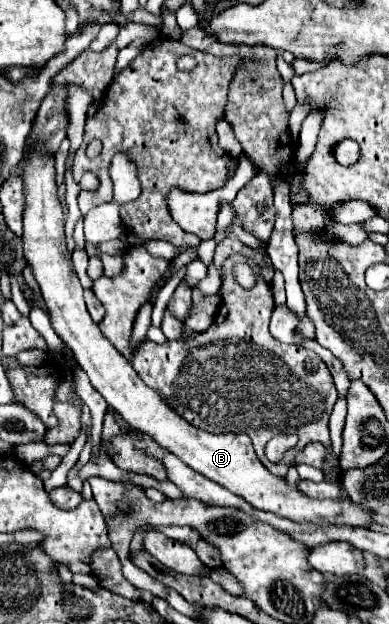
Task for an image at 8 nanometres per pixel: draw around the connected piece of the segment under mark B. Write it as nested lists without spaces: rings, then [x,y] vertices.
[[[27,144],[25,152],[23,152],[23,160],[19,162],[19,166],[23,168],[21,180],[23,180],[23,196],[25,196],[25,208],[23,208],[23,252],[25,252],[25,260],[29,264],[29,268],[33,270],[35,280],[39,282],[41,288],[41,296],[49,308],[49,316],[51,316],[51,324],[55,328],[55,332],[63,338],[63,342],[67,344],[67,348],[73,352],[77,364],[87,372],[93,388],[107,400],[107,404],[117,410],[135,430],[149,434],[159,446],[163,446],[165,450],[169,450],[171,454],[179,456],[179,460],[183,460],[185,464],[189,464],[189,468],[193,468],[195,472],[207,476],[209,480],[225,486],[227,490],[231,490],[233,494],[241,496],[243,500],[247,500],[249,504],[253,504],[253,508],[257,510],[265,510],[265,512],[273,512],[277,516],[289,518],[293,522],[309,522],[309,524],[317,524],[317,526],[351,526],[351,528],[369,528],[369,524],[373,522],[373,510],[365,508],[363,504],[353,502],[349,496],[345,498],[327,498],[327,500],[313,500],[309,496],[305,496],[303,492],[299,492],[295,486],[291,486],[285,478],[273,476],[255,456],[253,444],[249,440],[249,436],[245,434],[211,434],[205,432],[201,428],[195,428],[193,424],[189,424],[187,420],[183,420],[177,412],[171,412],[171,408],[161,400],[161,396],[157,392],[153,392],[149,386],[143,384],[143,380],[137,376],[137,372],[133,370],[133,366],[113,348],[113,344],[109,344],[109,340],[105,340],[105,336],[101,334],[99,326],[91,320],[87,308],[85,308],[85,300],[83,300],[83,286],[77,278],[77,272],[73,268],[73,260],[71,260],[71,252],[67,250],[67,240],[65,240],[65,228],[63,228],[63,208],[57,196],[57,184],[55,184],[55,158],[53,154],[49,154],[43,144]]]

